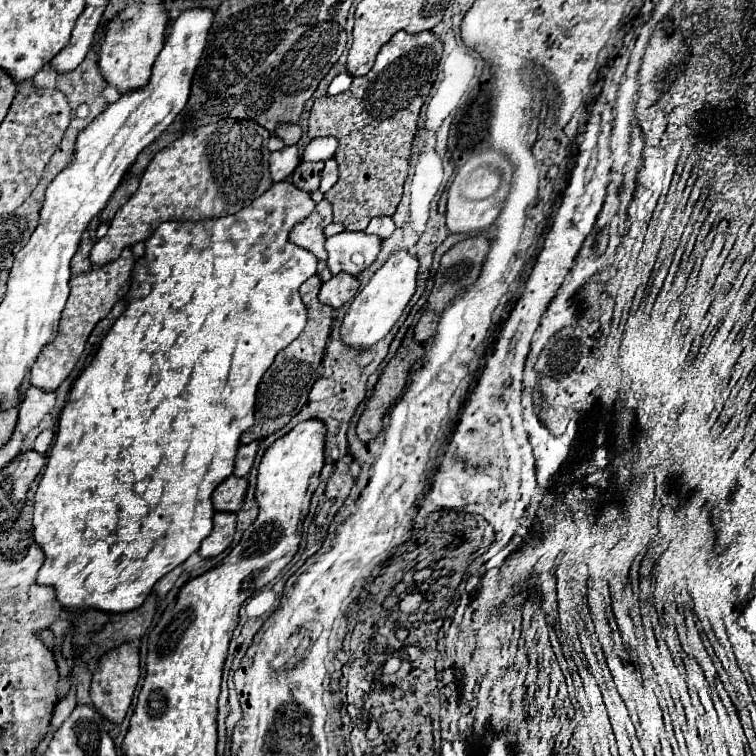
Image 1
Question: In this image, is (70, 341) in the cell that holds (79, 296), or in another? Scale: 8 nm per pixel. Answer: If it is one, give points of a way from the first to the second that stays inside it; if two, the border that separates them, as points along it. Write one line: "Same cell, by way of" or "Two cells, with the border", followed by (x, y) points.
Same cell, by way of (83, 318)

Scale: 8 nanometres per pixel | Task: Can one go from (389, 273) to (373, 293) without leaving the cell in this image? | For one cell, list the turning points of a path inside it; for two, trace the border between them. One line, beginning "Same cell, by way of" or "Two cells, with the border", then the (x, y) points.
Same cell, by way of (379, 283)

